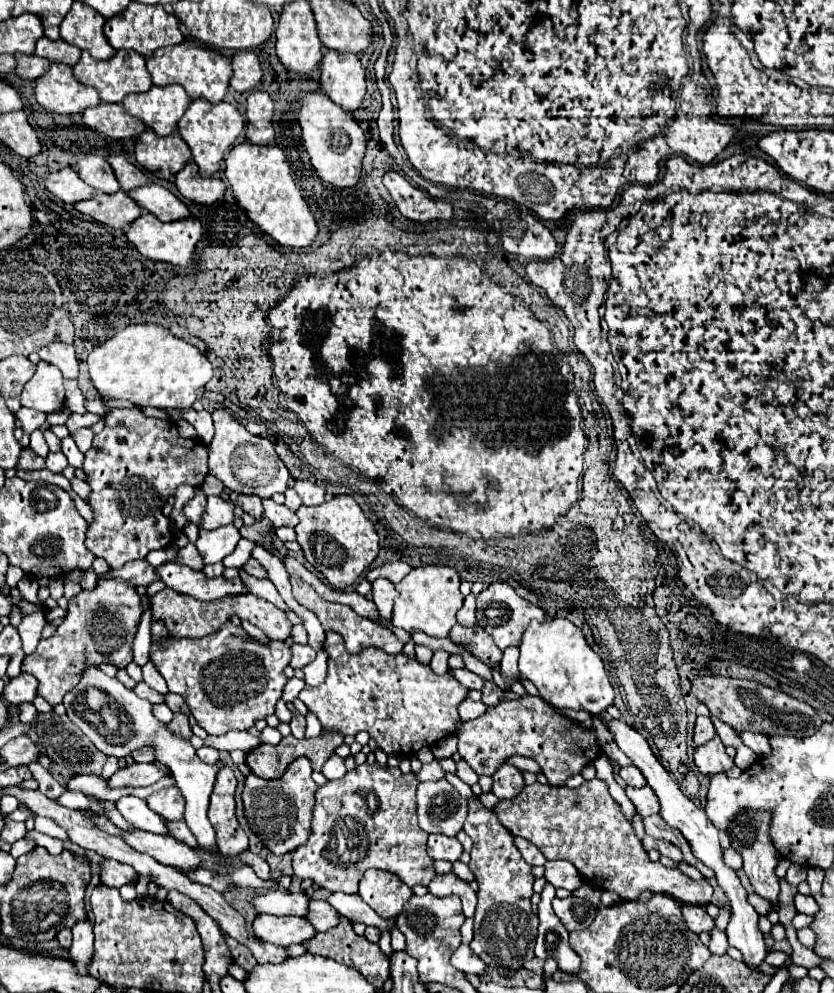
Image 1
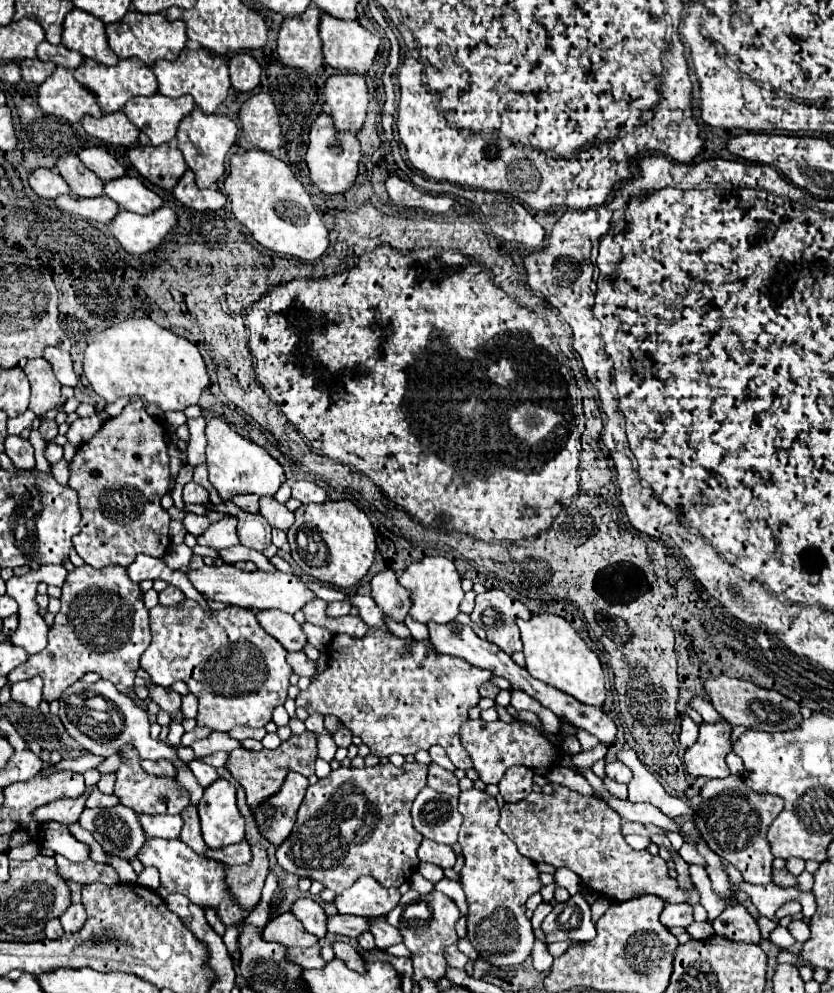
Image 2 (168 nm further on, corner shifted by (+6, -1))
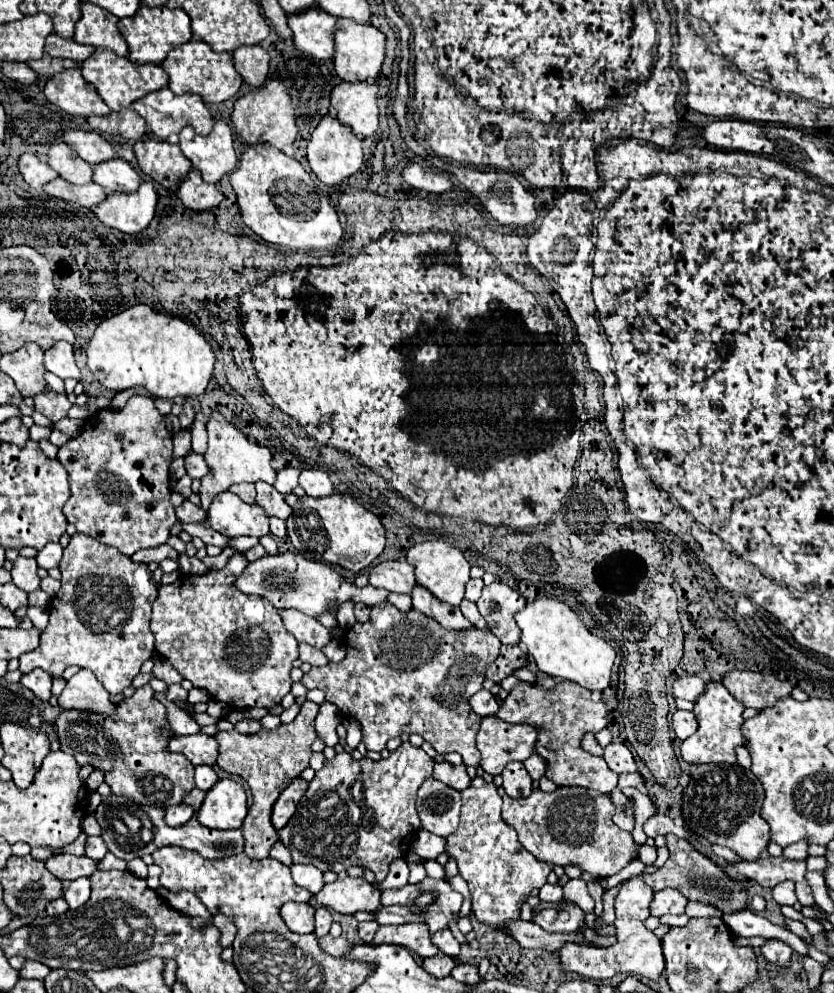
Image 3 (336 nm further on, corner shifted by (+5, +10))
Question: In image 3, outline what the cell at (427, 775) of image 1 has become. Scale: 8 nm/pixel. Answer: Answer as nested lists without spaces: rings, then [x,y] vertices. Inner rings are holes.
[[[445,760],[435,764],[433,778],[435,778],[435,780],[441,780],[443,784],[447,784],[447,786],[451,786],[451,788],[455,788],[455,790],[463,790],[463,788],[467,788],[469,782],[471,782],[471,778],[469,778],[465,766],[453,766],[453,764],[445,762]]]

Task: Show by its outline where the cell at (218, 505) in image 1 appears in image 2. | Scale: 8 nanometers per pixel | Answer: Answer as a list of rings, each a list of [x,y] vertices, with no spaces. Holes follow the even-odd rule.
[[[186,513],[186,519],[182,523],[186,527],[186,533],[190,533],[194,537],[200,537],[208,529],[208,525],[210,525],[206,515],[194,515],[194,513]]]

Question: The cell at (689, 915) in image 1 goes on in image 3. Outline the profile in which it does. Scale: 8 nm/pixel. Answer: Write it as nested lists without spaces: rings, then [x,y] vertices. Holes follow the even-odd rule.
[[[665,888],[665,890],[655,892],[653,902],[651,902],[651,914],[659,918],[665,914],[683,914],[687,902],[689,900],[681,892],[673,888]]]

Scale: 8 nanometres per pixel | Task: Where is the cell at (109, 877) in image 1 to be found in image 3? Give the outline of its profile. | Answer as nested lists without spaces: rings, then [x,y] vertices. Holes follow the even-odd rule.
[[[57,854],[49,858],[47,870],[53,872],[59,880],[77,880],[81,876],[91,876],[99,868],[99,860],[93,860],[89,856],[69,856],[69,854]]]

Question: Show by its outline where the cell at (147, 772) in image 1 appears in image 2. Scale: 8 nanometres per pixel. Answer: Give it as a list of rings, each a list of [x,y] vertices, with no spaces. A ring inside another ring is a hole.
[[[142,761],[142,767],[146,773],[152,773],[152,775],[166,775],[166,777],[176,777],[178,769],[172,761]]]

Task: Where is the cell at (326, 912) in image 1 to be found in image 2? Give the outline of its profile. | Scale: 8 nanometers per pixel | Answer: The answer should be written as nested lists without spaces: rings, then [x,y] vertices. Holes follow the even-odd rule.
[[[334,915],[328,917],[328,931],[336,935],[346,935],[356,939],[360,933],[368,931],[368,919],[366,917],[344,917],[344,915]]]

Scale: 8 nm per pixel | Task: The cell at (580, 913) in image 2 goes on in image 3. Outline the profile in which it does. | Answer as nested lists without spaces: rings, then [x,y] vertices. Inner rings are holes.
[[[561,902],[557,906],[541,910],[541,914],[533,922],[547,932],[575,932],[583,920],[585,912],[577,904]]]

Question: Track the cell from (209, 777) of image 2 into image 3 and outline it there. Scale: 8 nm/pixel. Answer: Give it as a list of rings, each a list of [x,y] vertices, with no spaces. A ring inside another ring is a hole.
[[[195,766],[195,782],[197,782],[197,788],[207,792],[215,782],[217,782],[217,772],[213,766]]]

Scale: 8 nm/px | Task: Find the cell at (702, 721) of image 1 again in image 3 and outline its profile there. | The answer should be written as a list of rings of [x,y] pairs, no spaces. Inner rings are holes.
[[[677,710],[673,714],[673,730],[675,730],[677,738],[681,738],[681,740],[689,738],[697,730],[695,714],[693,712],[685,712],[685,710]]]

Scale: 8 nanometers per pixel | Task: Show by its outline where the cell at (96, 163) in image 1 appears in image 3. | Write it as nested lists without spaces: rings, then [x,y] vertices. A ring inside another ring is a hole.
[[[65,142],[53,144],[49,148],[49,166],[59,172],[71,184],[89,184],[93,182],[93,168],[81,160]]]

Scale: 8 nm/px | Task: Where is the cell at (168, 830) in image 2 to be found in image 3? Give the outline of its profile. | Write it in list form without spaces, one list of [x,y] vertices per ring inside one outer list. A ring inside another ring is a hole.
[[[177,804],[177,806],[167,806],[165,808],[165,822],[169,824],[169,826],[181,826],[181,824],[185,824],[185,822],[189,822],[191,818],[193,818],[193,808],[189,806],[189,804]]]

